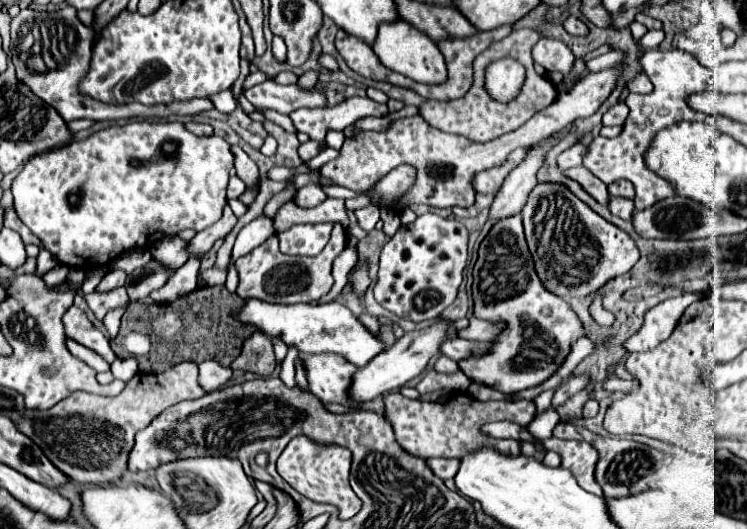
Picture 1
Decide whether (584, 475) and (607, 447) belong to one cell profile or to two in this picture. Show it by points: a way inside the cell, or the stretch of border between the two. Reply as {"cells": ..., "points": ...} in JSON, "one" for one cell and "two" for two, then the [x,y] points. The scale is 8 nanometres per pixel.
{"cells":"two","points":[[552,437],[587,442],[587,444],[591,444],[591,446],[593,446],[593,448],[597,450],[598,459]]}

